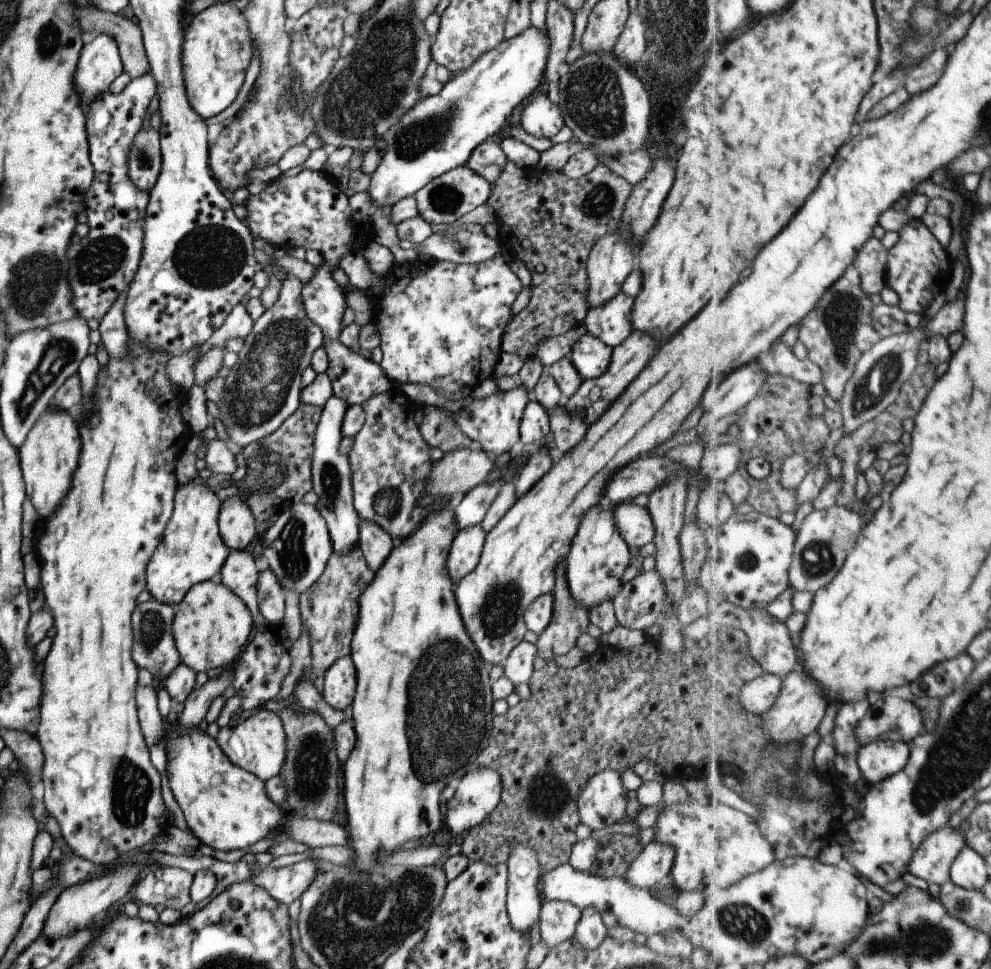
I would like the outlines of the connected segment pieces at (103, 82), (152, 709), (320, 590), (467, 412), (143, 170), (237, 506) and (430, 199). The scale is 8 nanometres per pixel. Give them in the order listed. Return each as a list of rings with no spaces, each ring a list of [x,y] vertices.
[[[100,34],[92,42],[84,43],[76,72],[74,72],[74,86],[76,86],[80,100],[90,103],[92,100],[96,100],[98,96],[102,96],[104,92],[110,89],[112,82],[122,74],[122,71],[124,68],[122,67],[118,44],[110,34]]]
[[[136,686],[136,710],[143,737],[148,747],[156,745],[164,734],[164,722],[157,706],[158,688],[153,686]]]
[[[359,544],[350,554],[333,554],[322,576],[306,592],[299,594],[302,630],[310,638],[310,661],[303,675],[323,694],[326,671],[341,658],[348,657],[358,618],[358,598],[372,582],[375,572],[370,570]]]
[[[395,384],[398,390],[410,397],[410,400],[415,400],[419,404],[436,405],[444,407],[445,410],[450,410],[456,416],[456,424],[460,426],[460,430],[466,434],[468,438],[475,443],[475,446],[488,453],[490,456],[501,456],[503,453],[510,452],[512,446],[519,440],[520,421],[526,408],[526,405],[532,397],[528,396],[528,390],[522,385],[517,384],[512,390],[507,392],[498,391],[490,394],[488,398],[472,398],[471,395],[462,400],[446,400],[440,394],[436,394],[430,386],[421,384]]]
[[[142,124],[128,152],[128,176],[140,190],[150,192],[161,170],[160,132],[151,124],[146,130]]]
[[[236,494],[221,503],[219,533],[230,550],[252,549],[252,539],[256,536],[252,507]]]
[[[467,164],[441,174],[425,184],[413,197],[416,199],[419,216],[428,224],[453,224],[464,214],[486,204],[493,186],[488,180],[476,174]]]

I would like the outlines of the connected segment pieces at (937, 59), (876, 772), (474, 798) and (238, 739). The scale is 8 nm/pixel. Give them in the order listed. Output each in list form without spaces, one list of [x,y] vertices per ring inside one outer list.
[[[939,48],[924,62],[916,66],[916,70],[905,78],[905,85],[912,95],[922,94],[924,90],[934,88],[940,78],[946,74],[948,62],[952,58],[952,53],[948,53],[944,48]]]
[[[880,740],[860,748],[860,766],[864,777],[872,784],[880,784],[906,770],[912,756],[907,742]]]
[[[490,768],[474,769],[466,773],[464,778],[457,781],[457,788],[455,789],[452,800],[447,802],[446,810],[446,827],[452,836],[461,839],[467,831],[476,828],[478,824],[482,824],[488,815],[498,806],[502,795],[502,780],[500,774]]]
[[[264,708],[256,710],[242,724],[236,727],[220,727],[215,738],[228,760],[246,772],[252,772],[262,782],[280,774],[286,760],[286,733],[282,720],[273,711]]]

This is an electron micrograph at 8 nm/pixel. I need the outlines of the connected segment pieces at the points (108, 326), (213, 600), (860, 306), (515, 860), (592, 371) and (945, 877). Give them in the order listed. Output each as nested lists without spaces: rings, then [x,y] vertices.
[[[128,288],[116,298],[110,310],[100,319],[100,340],[111,358],[123,359],[130,354],[126,347],[128,340],[124,322],[124,304],[128,298]]]
[[[210,579],[198,583],[188,590],[182,600],[176,604],[176,616],[172,620],[172,636],[178,649],[181,662],[198,672],[208,672],[214,668],[231,667],[245,646],[249,643],[254,619],[246,603],[234,591],[217,581]]]
[[[850,266],[846,276],[826,292],[816,310],[805,318],[799,339],[808,349],[809,357],[824,371],[824,384],[829,394],[840,404],[846,394],[850,380],[854,378],[858,362],[866,353],[884,340],[875,326],[871,295],[862,288],[862,272],[856,266]]]
[[[522,844],[510,850],[507,866],[506,910],[516,932],[530,932],[539,921],[542,870],[532,848]]]
[[[586,334],[578,340],[570,353],[572,364],[583,379],[600,378],[613,356],[613,348],[594,335]]]
[[[943,827],[922,845],[914,856],[910,871],[928,883],[942,886],[953,880],[952,865],[968,845],[968,838],[961,828]]]

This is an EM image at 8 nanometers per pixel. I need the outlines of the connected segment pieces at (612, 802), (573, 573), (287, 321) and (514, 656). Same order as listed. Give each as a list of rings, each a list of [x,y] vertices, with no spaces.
[[[606,769],[595,774],[578,793],[577,811],[580,822],[592,830],[602,830],[624,818],[628,790],[620,773]]]
[[[600,506],[590,508],[582,518],[578,532],[572,539],[570,552],[564,560],[566,580],[572,598],[586,610],[602,604],[604,600],[612,601],[622,588],[622,576],[633,562],[632,555],[632,549],[617,532],[614,514]]]
[[[288,274],[281,282],[279,297],[268,310],[265,310],[256,322],[253,322],[252,332],[244,339],[244,346],[237,352],[236,364],[225,378],[224,392],[220,402],[220,422],[228,433],[230,442],[245,447],[251,442],[262,440],[265,436],[276,432],[300,406],[301,378],[303,370],[310,367],[312,354],[323,346],[323,334],[320,326],[314,324],[304,310],[302,298],[303,284],[293,274]]]
[[[526,640],[520,642],[503,662],[503,675],[511,680],[514,685],[528,683],[537,657],[535,644],[530,644]]]

